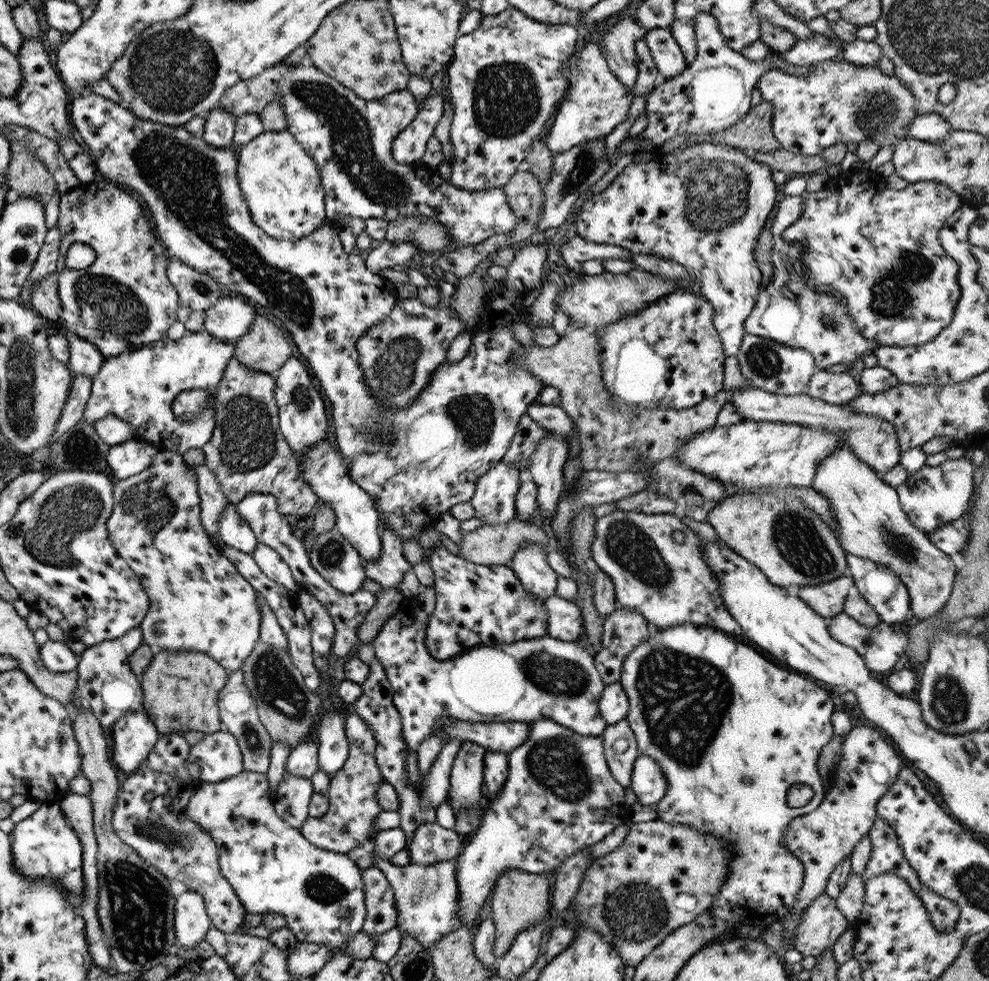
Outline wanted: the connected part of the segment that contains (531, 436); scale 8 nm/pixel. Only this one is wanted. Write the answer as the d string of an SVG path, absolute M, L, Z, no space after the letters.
M528 414L521 417L517 427L517 432L513 437L508 453L504 456L502 462L507 464L517 464L520 470L526 470L526 462L534 452L536 446L546 434L550 431L542 429Z

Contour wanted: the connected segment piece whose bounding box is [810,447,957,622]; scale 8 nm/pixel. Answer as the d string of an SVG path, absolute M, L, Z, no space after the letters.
M841 447L828 459L820 463L810 486L830 501L834 519L838 521L838 530L836 530L838 531L838 536L836 538L846 554L854 554L886 566L902 579L910 595L913 621L926 622L928 618L934 618L936 614L940 614L944 610L956 580L956 566L953 565L948 554L936 549L936 546L930 542L928 536L924 532L920 532L908 520L906 513L902 510L897 490L889 486L880 474L874 472L868 464L862 463L850 448Z

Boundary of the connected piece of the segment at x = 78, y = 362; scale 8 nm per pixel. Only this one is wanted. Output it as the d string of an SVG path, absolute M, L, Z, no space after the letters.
M67 334L67 338L70 342L71 369L75 374L82 373L94 378L102 367L103 354L98 351L98 347L78 335Z

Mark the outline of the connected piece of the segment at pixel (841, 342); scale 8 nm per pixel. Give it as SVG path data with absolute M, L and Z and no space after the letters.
M786 195L778 204L778 211L774 218L772 231L771 261L774 266L774 274L770 282L759 290L756 306L744 322L744 329L751 335L763 336L782 343L787 348L802 348L814 356L818 369L825 369L833 364L852 364L866 350L876 350L880 344L876 340L864 338L856 326L854 320L848 316L846 304L840 298L820 294L806 286L808 276L804 275L802 253L804 244L792 242L788 244L782 233L786 228L796 223L804 212L804 195Z

